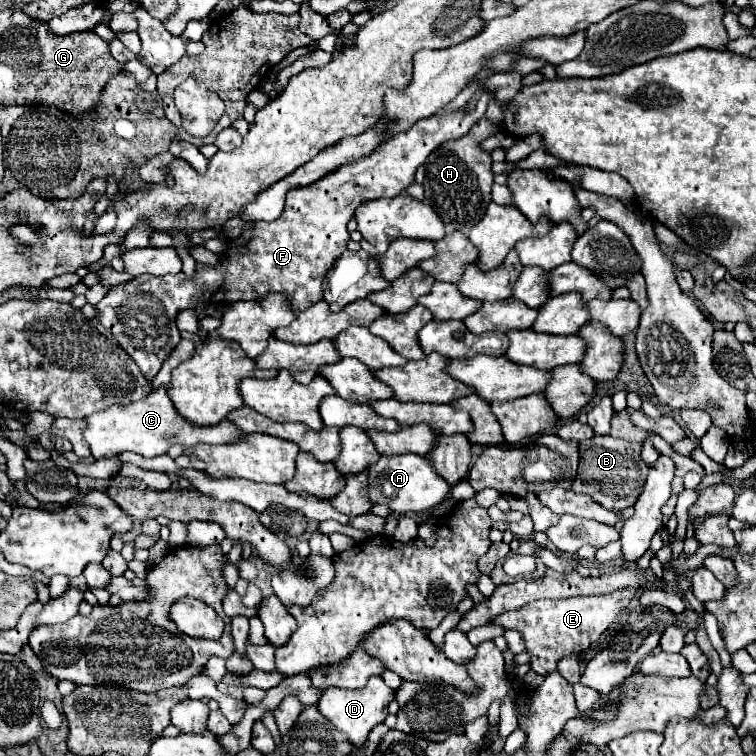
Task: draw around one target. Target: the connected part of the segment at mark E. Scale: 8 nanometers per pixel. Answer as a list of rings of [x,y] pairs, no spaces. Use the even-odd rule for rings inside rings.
[[[615,591],[611,595],[591,595],[591,597],[571,597],[571,599],[541,599],[529,603],[515,611],[505,611],[497,615],[491,623],[503,629],[519,631],[525,641],[526,651],[531,656],[530,667],[541,675],[549,675],[557,669],[557,661],[571,653],[583,653],[595,643],[601,633],[613,623],[621,609],[629,605],[635,591]]]

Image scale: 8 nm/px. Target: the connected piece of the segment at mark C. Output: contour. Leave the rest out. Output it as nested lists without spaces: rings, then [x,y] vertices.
[[[159,387],[151,395],[127,403],[127,405],[113,405],[99,413],[93,413],[85,417],[87,427],[83,429],[83,437],[91,447],[91,453],[95,459],[111,459],[117,457],[121,451],[133,451],[143,457],[157,457],[165,455],[167,449],[175,443],[181,443],[185,447],[193,447],[197,443],[231,443],[243,433],[233,423],[219,423],[215,427],[191,427],[191,423],[183,423],[179,415],[175,415],[175,407],[171,407],[169,395],[165,387]]]

